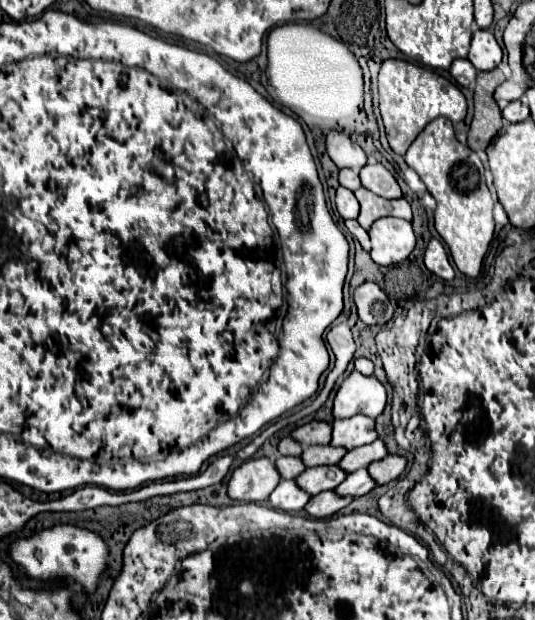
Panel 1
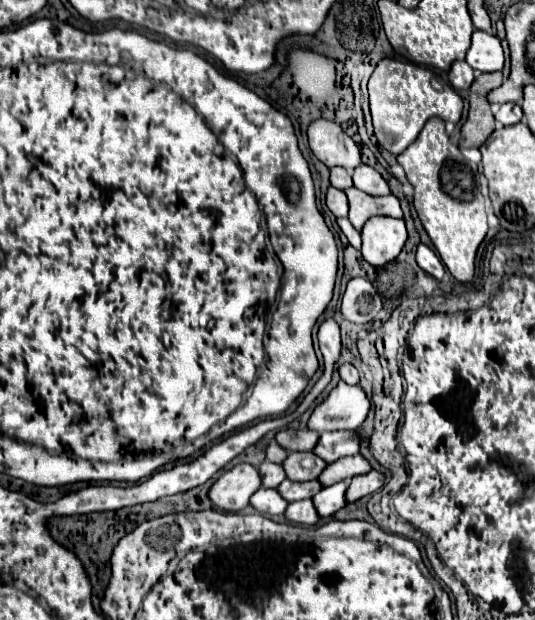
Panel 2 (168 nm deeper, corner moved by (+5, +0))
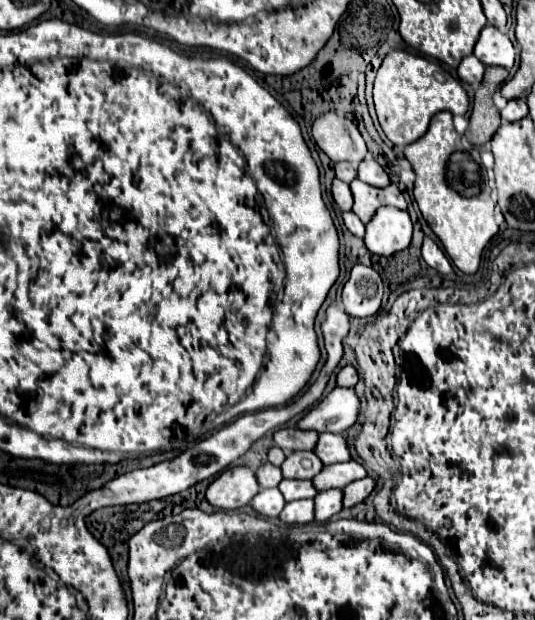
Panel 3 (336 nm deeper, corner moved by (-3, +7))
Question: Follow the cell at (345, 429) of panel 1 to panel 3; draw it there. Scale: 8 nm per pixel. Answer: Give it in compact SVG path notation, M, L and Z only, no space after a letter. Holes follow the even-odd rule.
M322 433L314 453L320 457L320 461L324 465L332 465L332 463L342 463L350 459L346 441L342 435L334 435L334 433Z

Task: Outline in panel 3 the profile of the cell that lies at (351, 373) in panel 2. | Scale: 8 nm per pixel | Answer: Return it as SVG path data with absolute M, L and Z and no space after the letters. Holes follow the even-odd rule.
M346 365L344 369L340 369L340 373L336 375L336 385L338 387L354 387L358 381L358 373L352 365Z

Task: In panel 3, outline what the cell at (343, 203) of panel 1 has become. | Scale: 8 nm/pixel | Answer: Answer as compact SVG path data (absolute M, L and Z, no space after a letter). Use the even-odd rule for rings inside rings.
M334 179L332 183L332 197L336 201L336 205L342 209L342 211L350 211L352 209L352 193L350 193L350 185Z

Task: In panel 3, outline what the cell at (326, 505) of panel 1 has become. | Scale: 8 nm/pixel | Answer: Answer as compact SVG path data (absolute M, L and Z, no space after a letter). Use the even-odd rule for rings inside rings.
M298 499L286 503L282 513L278 515L282 523L296 525L296 523L312 523L314 521L314 501L312 499Z

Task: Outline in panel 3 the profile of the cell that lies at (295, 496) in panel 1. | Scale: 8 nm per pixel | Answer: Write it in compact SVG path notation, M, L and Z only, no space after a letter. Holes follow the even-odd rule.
M274 487L274 489L262 489L252 501L250 507L262 515L262 517L278 517L280 511L284 509L286 501L282 497L282 493Z

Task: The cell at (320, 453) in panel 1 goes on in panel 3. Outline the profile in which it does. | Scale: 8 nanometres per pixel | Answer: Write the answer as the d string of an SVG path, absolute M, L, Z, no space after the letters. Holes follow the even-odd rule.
M312 451L286 453L286 461L280 465L284 479L312 479L320 473L322 463Z

